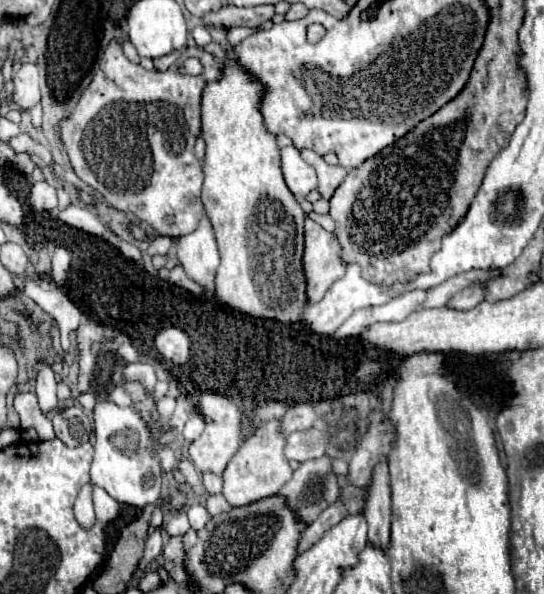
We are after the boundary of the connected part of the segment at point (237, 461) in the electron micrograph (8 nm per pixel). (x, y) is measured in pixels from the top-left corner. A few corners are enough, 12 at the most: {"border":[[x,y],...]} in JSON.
{"border":[[280,401],[256,405],[254,433],[228,461],[232,507],[274,495],[292,479]]}

